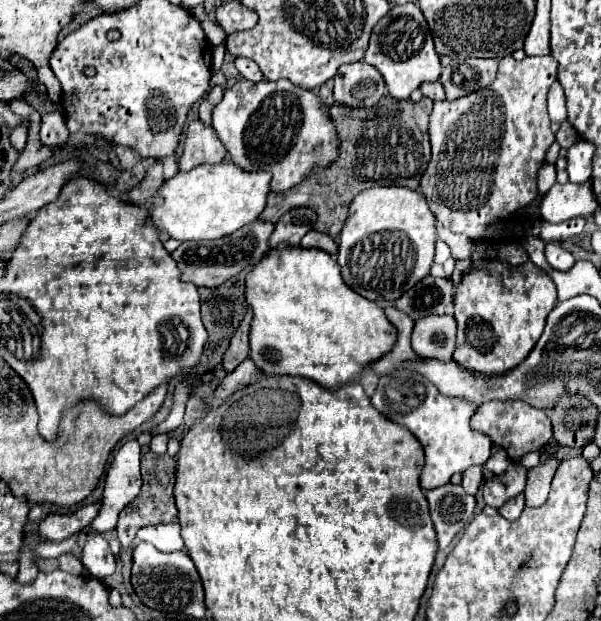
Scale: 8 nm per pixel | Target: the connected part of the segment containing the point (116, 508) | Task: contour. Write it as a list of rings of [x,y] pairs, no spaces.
[[[128,440],[116,452],[104,482],[104,500],[102,508],[92,522],[96,532],[110,532],[116,528],[118,514],[122,508],[140,492],[142,474],[140,474],[140,444]]]

